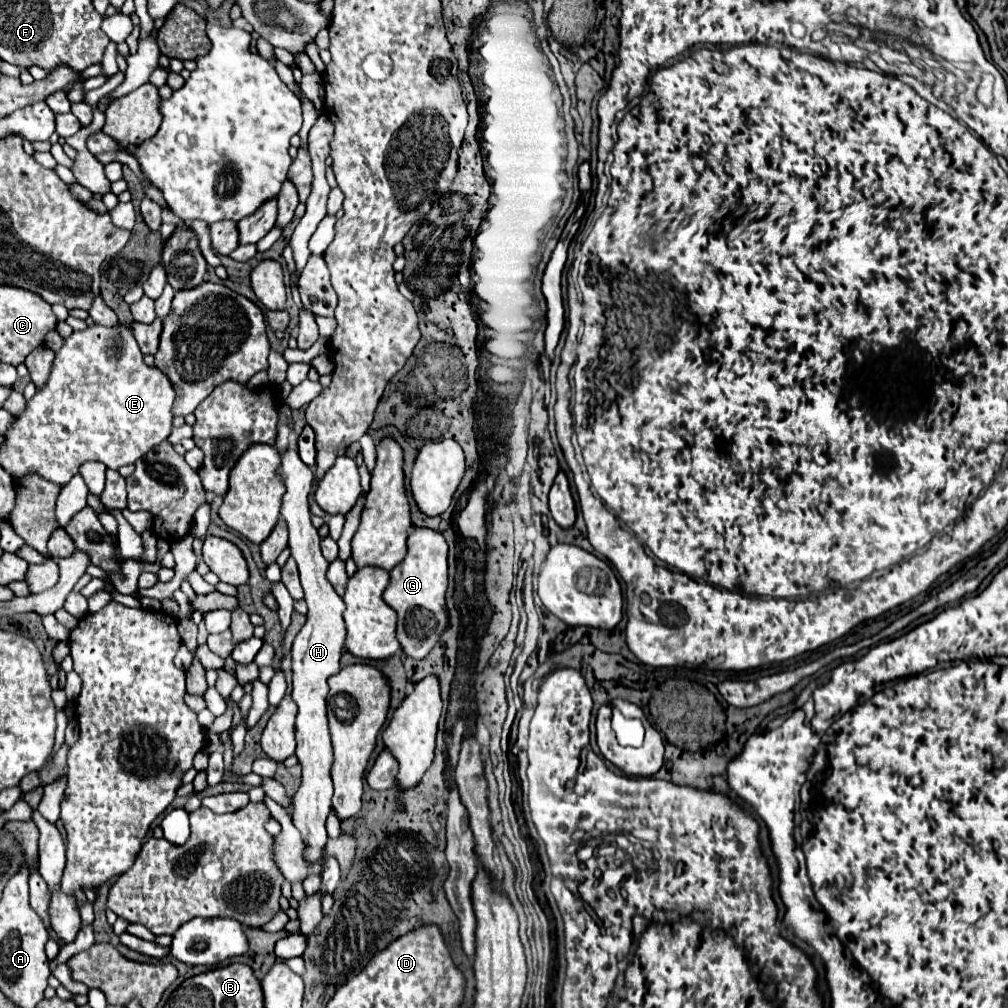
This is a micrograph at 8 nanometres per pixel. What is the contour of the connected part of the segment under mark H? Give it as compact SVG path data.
M287 451L281 455L281 469L279 473L285 477L287 493L283 497L283 509L281 515L289 527L289 549L291 557L297 561L301 585L305 591L305 603L309 607L307 621L299 635L295 637L291 655L293 655L293 699L299 705L297 721L295 721L295 735L297 735L297 757L303 765L303 777L301 787L297 789L293 797L293 825L299 829L301 839L305 843L305 861L307 863L323 863L325 859L325 845L327 845L327 831L325 831L325 819L331 811L331 797L333 797L333 783L329 777L331 769L331 737L327 727L327 695L329 685L327 679L335 673L339 673L339 657L345 641L345 623L343 623L343 611L345 603L335 593L331 583L327 581L325 573L329 563L321 555L321 537L317 535L317 529L311 525L311 513L309 513L309 493L313 483L313 471L299 459L297 451Z

